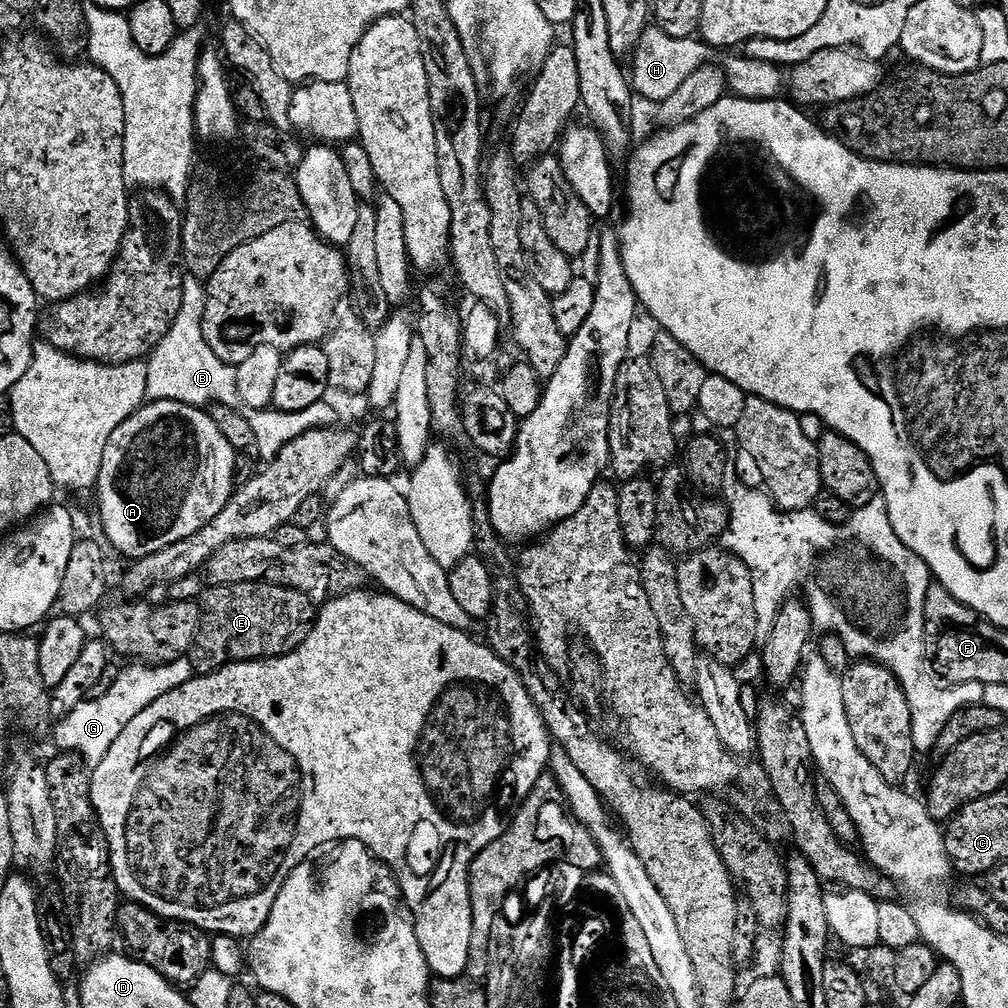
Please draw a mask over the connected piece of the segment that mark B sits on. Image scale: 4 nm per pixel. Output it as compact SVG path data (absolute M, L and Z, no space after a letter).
M185 279L182 290L182 306L178 310L178 318L174 318L174 326L162 338L152 355L147 357L148 377L146 378L146 394L148 400L177 400L195 408L207 409L214 404L241 407L238 394L238 378L236 368L222 362L214 350L206 342L204 333L204 298L206 288L199 280Z

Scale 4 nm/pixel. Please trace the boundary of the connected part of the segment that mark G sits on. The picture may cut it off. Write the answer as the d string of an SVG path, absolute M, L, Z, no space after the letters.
M183 658L178 661L172 661L169 664L147 664L143 662L133 663L133 668L125 667L118 674L118 680L114 686L110 687L102 698L97 701L83 700L77 708L70 710L70 714L59 717L55 725L57 749L74 752L77 756L82 757L84 763L89 766L95 766L106 758L110 746L118 739L118 734L146 710L162 694L170 694L170 690L178 690L186 682L193 678L192 661Z

